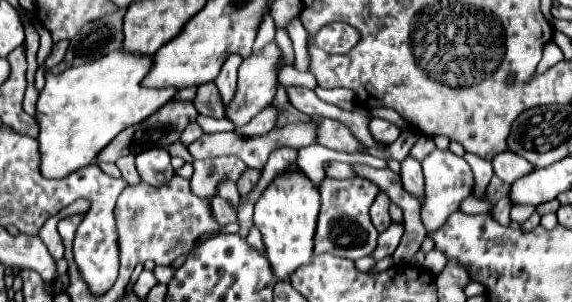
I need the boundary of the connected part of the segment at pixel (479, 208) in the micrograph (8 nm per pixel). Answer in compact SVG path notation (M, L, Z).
M468 196L462 202L462 210L470 212L470 214L490 214L492 212L492 204L488 200L476 200L474 196Z

